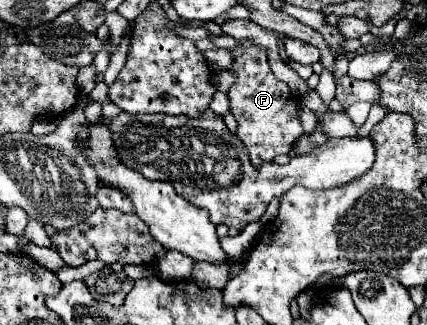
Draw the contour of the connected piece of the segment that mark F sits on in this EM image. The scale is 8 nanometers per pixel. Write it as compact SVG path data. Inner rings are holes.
M243 42L243 46L233 52L233 56L235 64L231 72L235 72L237 82L227 92L231 100L231 114L237 118L237 136L247 146L251 164L259 168L279 154L289 154L293 142L303 134L303 126L297 116L297 100L287 84L275 80L263 48Z

